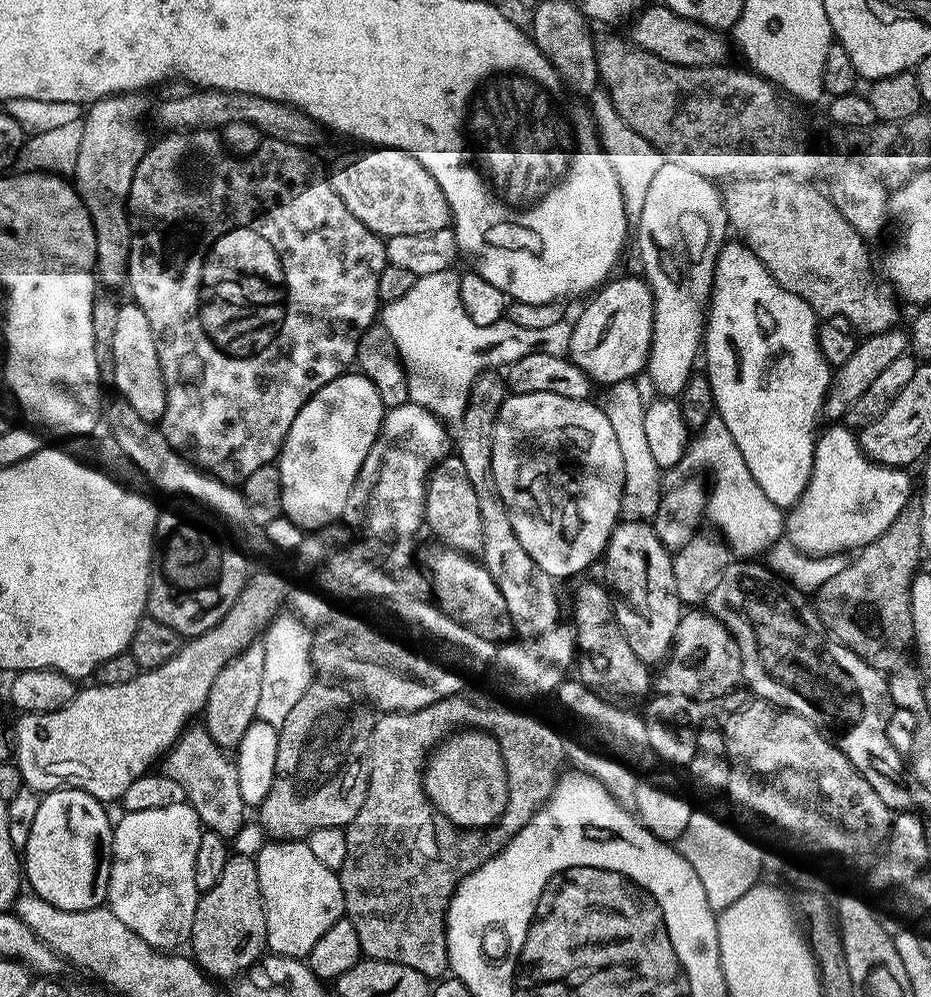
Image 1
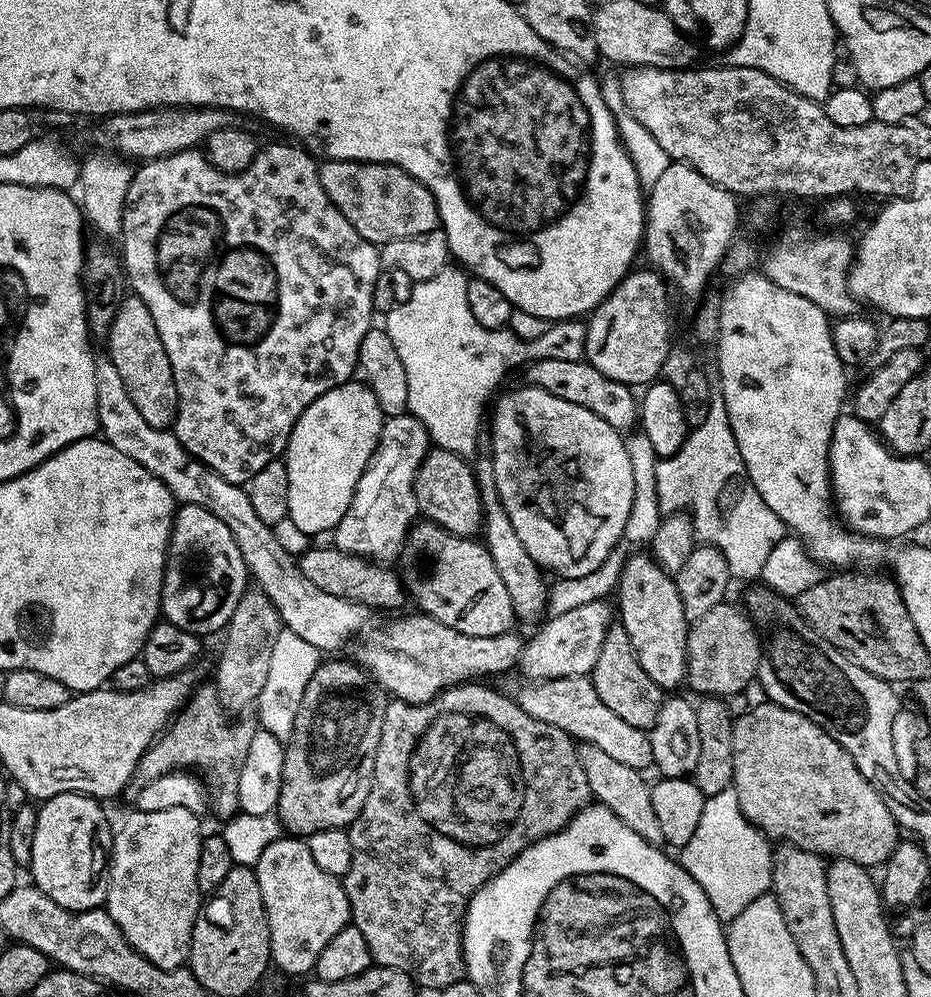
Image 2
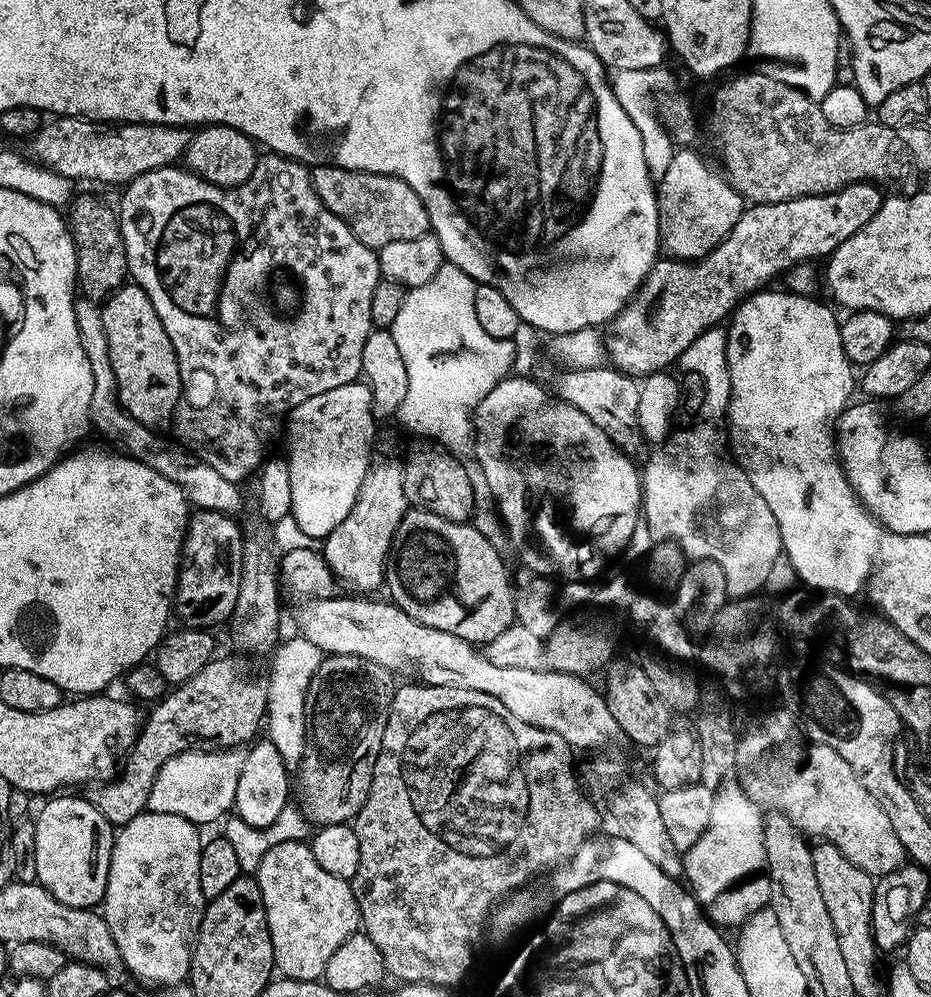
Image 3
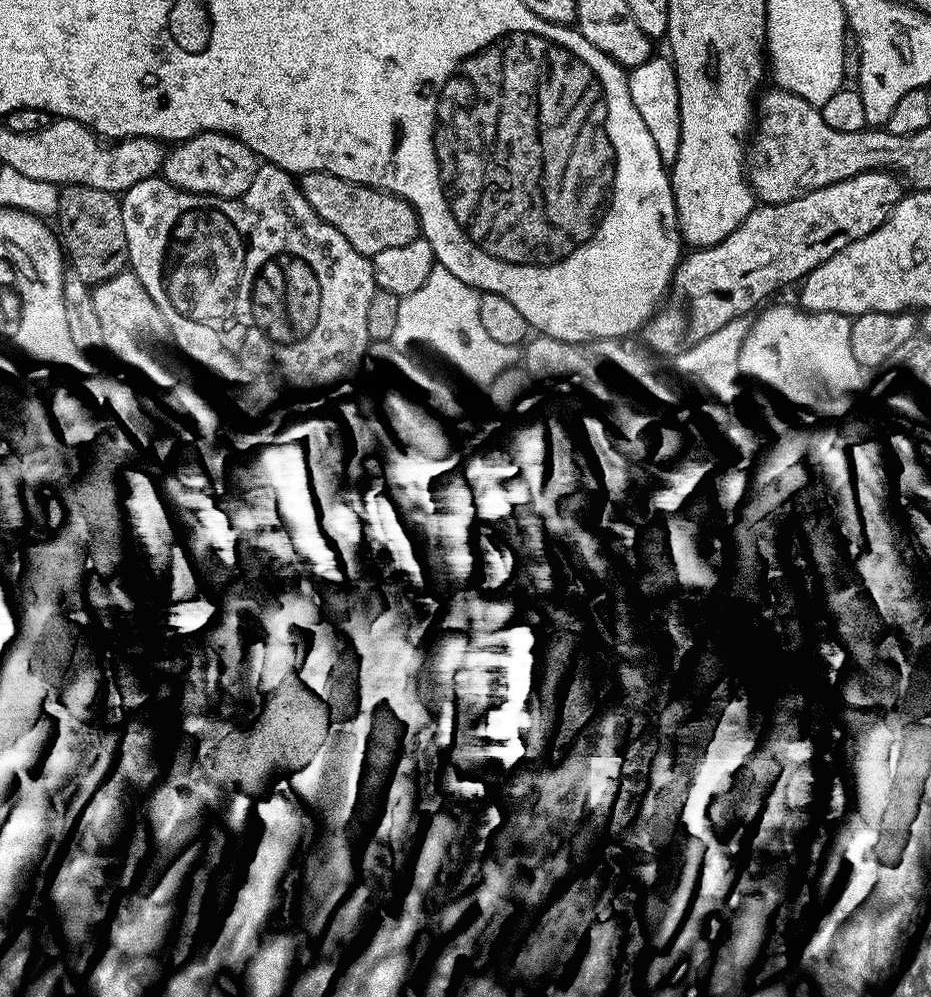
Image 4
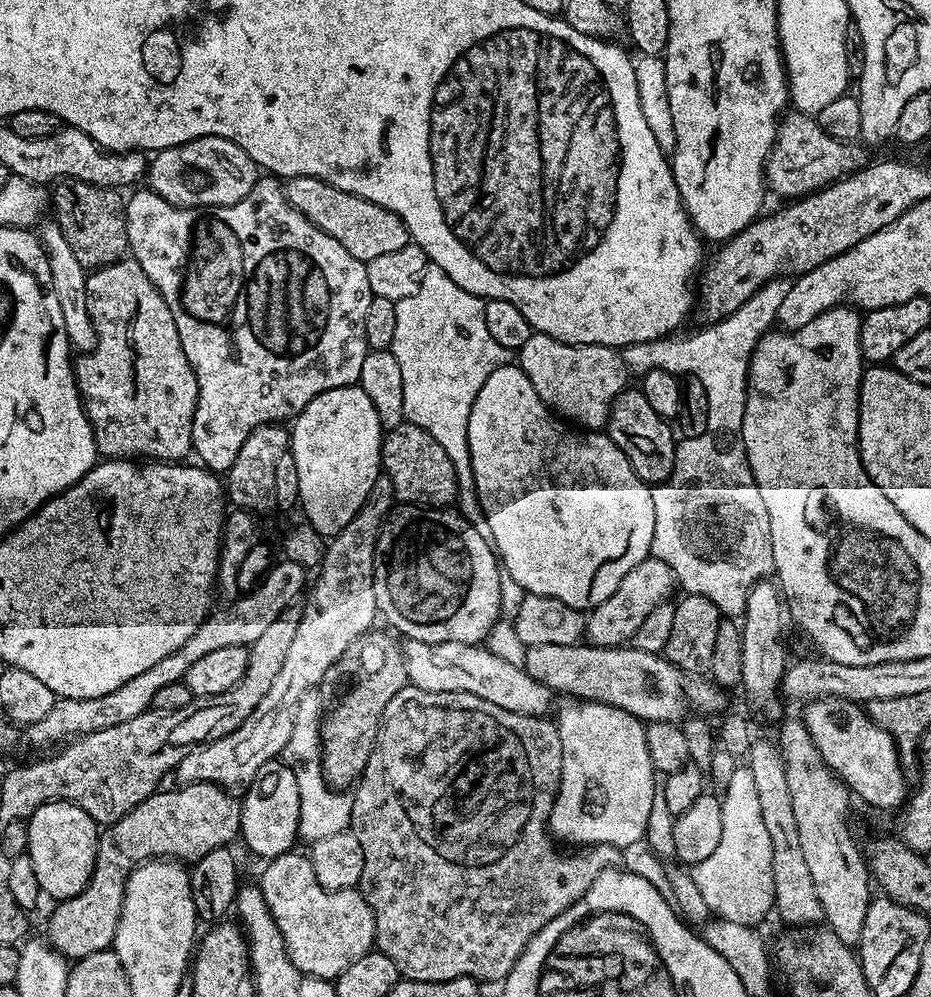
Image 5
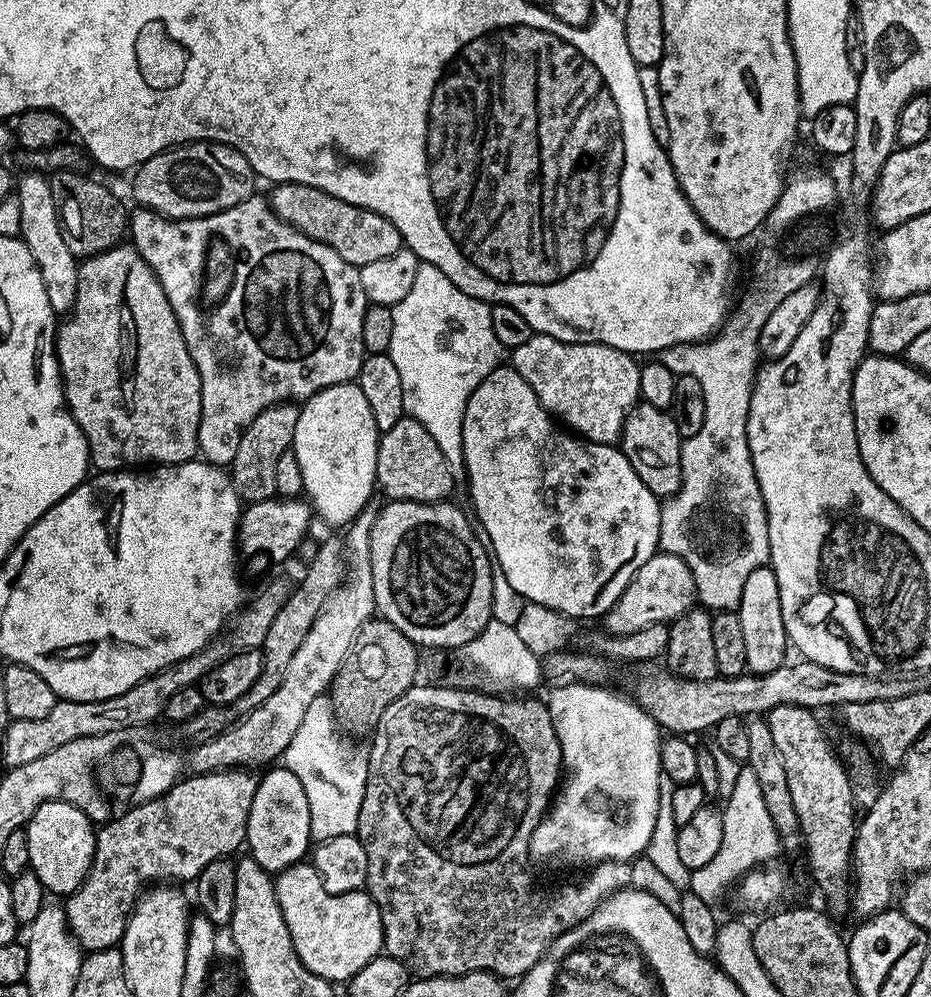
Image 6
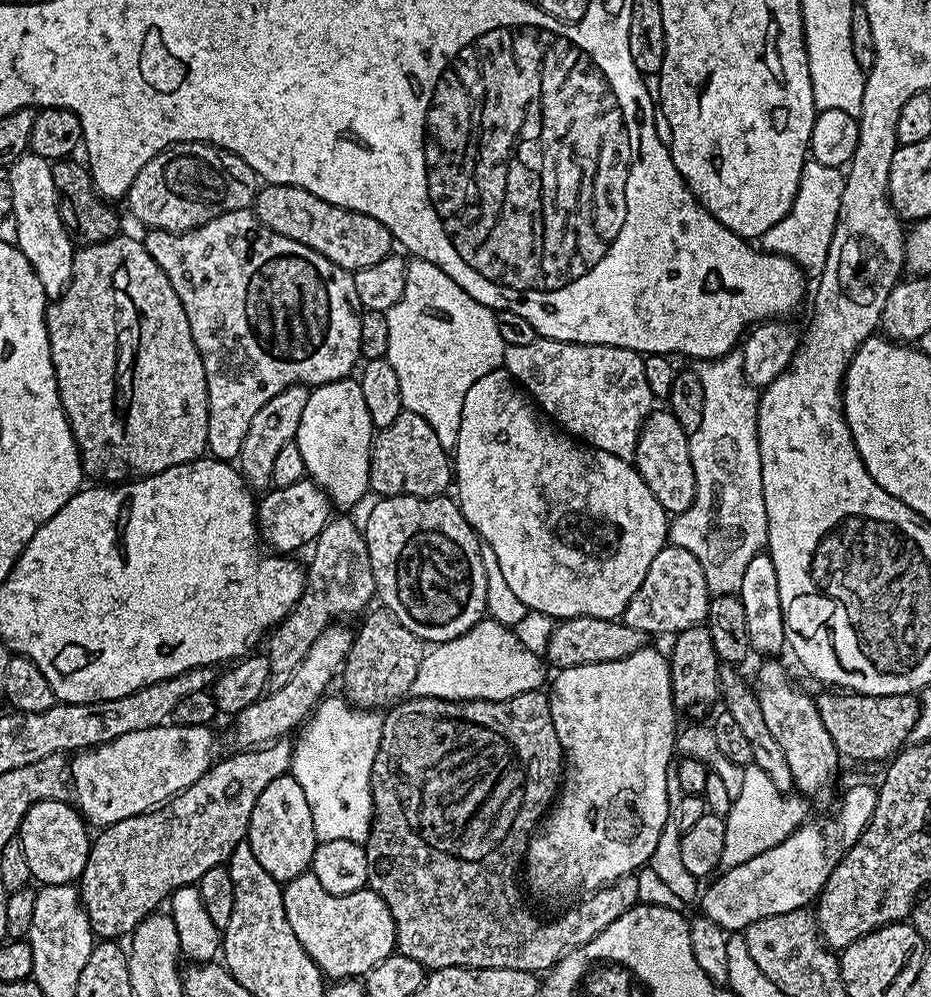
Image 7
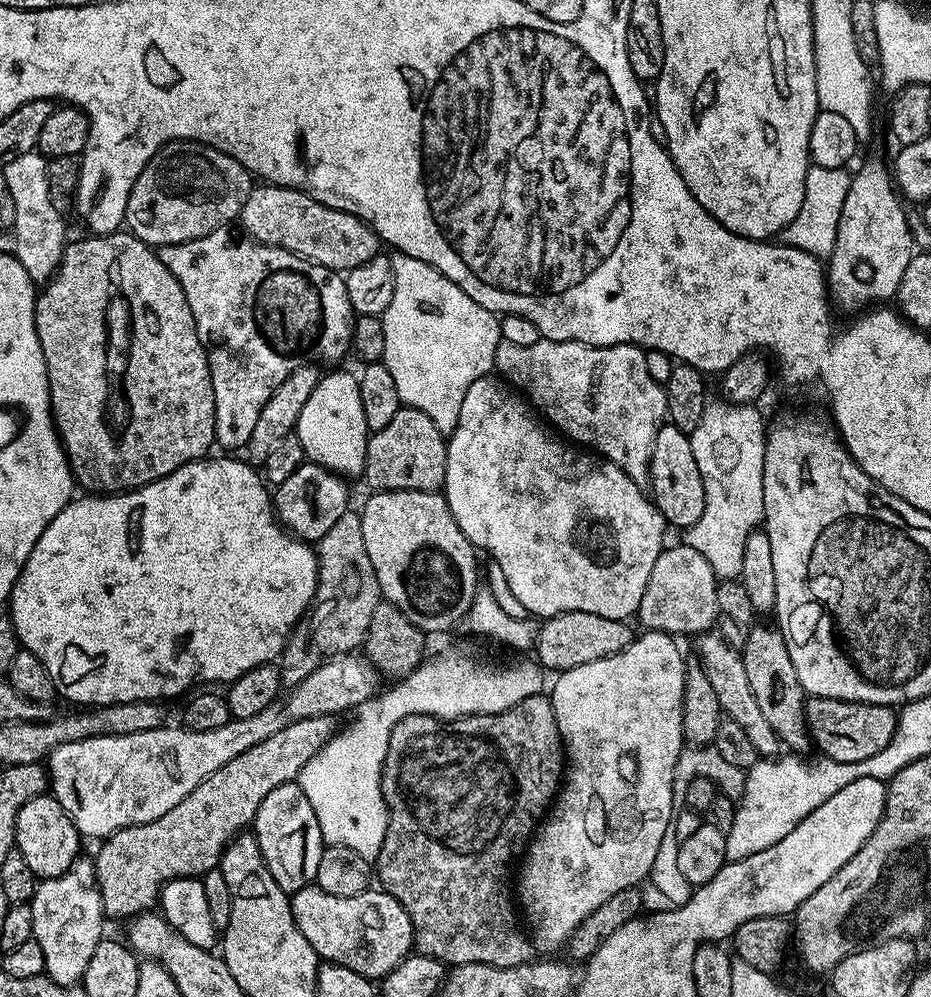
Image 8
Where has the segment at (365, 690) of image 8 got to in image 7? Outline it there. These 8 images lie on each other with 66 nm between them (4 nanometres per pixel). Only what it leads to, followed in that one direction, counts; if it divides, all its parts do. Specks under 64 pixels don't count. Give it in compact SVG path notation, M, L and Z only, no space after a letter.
M163 724L150 730L131 731L114 741L92 749L78 752L69 763L69 777L75 805L89 825L96 828L108 827L125 818L136 817L140 813L167 803L184 789L208 772L214 762L213 729L204 725L182 727Z

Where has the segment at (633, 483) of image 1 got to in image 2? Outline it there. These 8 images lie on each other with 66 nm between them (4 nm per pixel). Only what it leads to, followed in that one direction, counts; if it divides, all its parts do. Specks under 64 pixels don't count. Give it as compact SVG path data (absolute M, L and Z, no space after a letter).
M636 432L625 441L627 453L630 455L630 464L633 469L634 479L634 500L631 502L630 516L626 520L623 534L614 547L611 548L610 554L607 555L606 561L590 574L583 575L582 578L564 578L559 577L558 581L562 583L562 602L572 602L577 606L584 606L588 602L607 599L619 584L621 572L624 564L630 557L641 553L651 542L658 532L658 526L662 519L660 503L657 494L657 468L658 459L650 440L644 433Z

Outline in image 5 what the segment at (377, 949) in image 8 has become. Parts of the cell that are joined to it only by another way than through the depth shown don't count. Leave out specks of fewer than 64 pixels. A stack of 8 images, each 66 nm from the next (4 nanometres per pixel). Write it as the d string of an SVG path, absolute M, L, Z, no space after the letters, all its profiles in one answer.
M299 850L278 854L263 865L264 873L258 879L258 886L270 906L270 914L284 939L284 949L295 968L307 976L318 976L324 980L335 981L346 966L350 966L367 952L373 951L376 942L376 919L364 896L356 888L331 892L314 878L314 866L307 855Z

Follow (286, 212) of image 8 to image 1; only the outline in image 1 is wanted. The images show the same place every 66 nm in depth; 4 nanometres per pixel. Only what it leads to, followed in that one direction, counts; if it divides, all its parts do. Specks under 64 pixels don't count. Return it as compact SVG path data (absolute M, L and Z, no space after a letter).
M372 146L364 150L361 156L348 156L338 161L336 169L328 172L328 181L330 186L334 186L334 194L342 198L346 210L350 210L350 214L354 214L354 218L358 218L358 222L362 222L362 226L370 229L375 236L387 238L398 234L430 234L430 230L442 230L452 223L452 211L448 205L450 196L437 173L426 170L418 158L395 146Z

